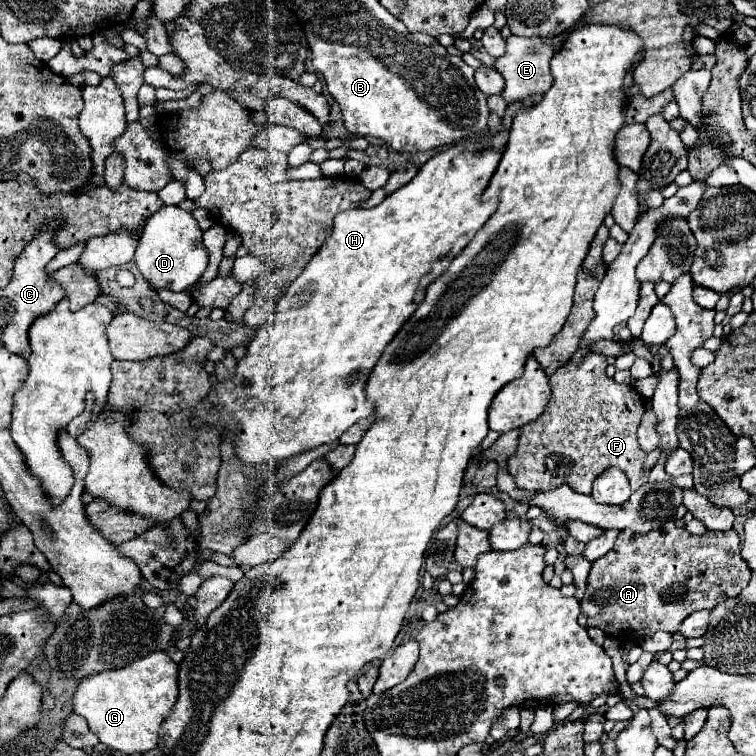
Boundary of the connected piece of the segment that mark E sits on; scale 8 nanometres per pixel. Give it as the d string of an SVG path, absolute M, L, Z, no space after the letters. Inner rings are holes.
M511 35L507 39L505 55L501 55L495 63L495 69L505 79L505 89L503 89L505 101L507 103L525 101L535 93L545 93L553 83L551 69L549 69L549 61L553 55L555 55L553 45L545 43L541 37L515 37L515 35Z

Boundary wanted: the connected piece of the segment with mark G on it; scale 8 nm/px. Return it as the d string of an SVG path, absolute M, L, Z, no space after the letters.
M157 651L123 669L97 673L83 679L73 697L73 709L77 715L87 719L91 731L107 747L125 755L145 753L159 745L159 727L179 697L177 675L177 663L167 653Z

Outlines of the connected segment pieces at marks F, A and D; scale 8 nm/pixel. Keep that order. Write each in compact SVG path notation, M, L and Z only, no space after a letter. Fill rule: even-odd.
M589 353L581 365L567 363L549 377L551 393L553 393L549 407L545 409L545 415L541 415L535 423L529 423L521 429L519 447L515 455L509 457L509 463L507 463L507 469L513 475L519 489L551 491L567 483L569 487L573 487L573 491L591 495L593 481L607 467L623 469L629 477L633 491L637 491L641 485L649 481L649 471L643 469L647 453L637 443L637 427L639 427L641 415L645 413L645 407L643 407L645 399L631 385L619 385L611 377L607 377L605 367L607 367L607 359L603 355Z
M667 521L659 529L643 535L625 529L617 537L615 547L597 559L589 571L587 595L581 601L581 609L587 615L587 625L603 629L609 637L619 637L621 643L651 637L657 631L677 633L683 619L693 611L713 609L721 601L737 597L743 591L751 579L751 569L739 551L739 535L735 529L691 535L687 529L677 527L675 521Z
M163 205L159 211L155 211L149 221L145 223L145 229L141 233L137 251L135 251L135 263L147 283L157 289L169 289L169 291L189 291L193 283L201 279L201 275L207 269L207 253L201 241L203 231L199 229L197 221L189 211L183 211L177 205Z

